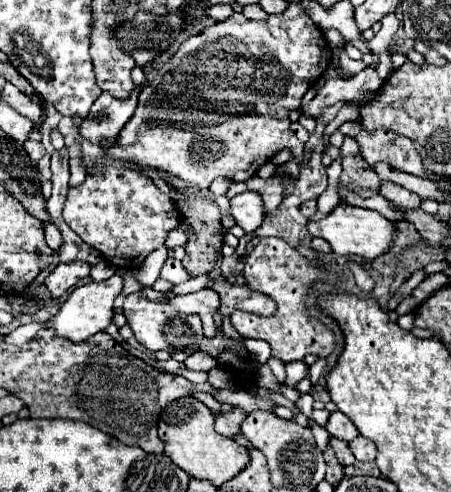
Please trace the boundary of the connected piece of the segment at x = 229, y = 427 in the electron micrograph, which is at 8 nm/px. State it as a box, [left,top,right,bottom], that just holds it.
[215,409,247,437]

